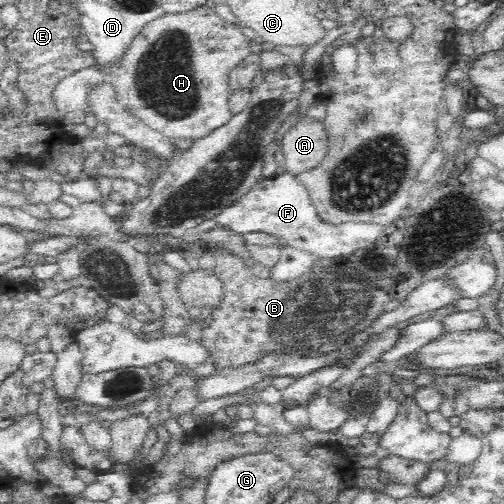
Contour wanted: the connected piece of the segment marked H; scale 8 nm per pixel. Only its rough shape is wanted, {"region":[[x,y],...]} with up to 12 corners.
{"region":[[205,5],[160,16],[109,82],[168,139],[231,120],[246,30]]}

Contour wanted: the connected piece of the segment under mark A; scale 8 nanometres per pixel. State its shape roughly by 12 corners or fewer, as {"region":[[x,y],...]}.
{"region":[[304,116],[279,146],[296,177],[326,156],[324,123]]}

